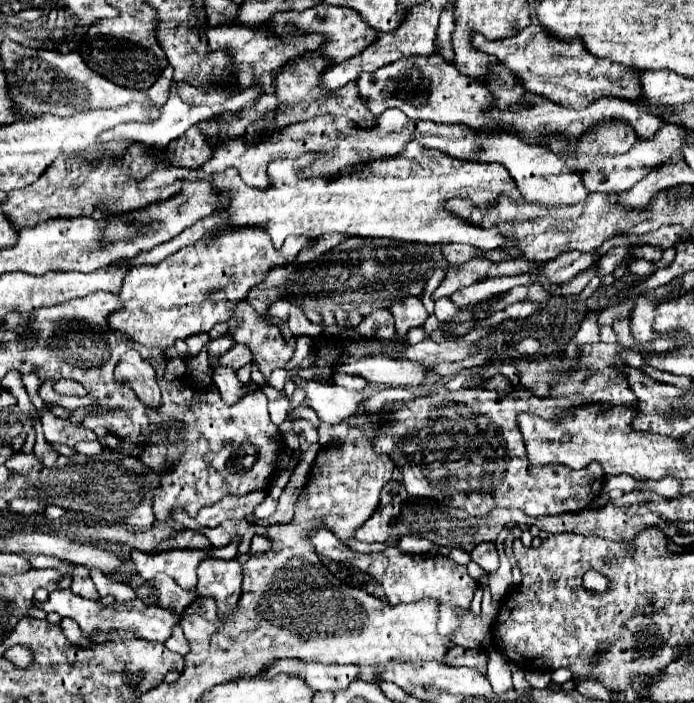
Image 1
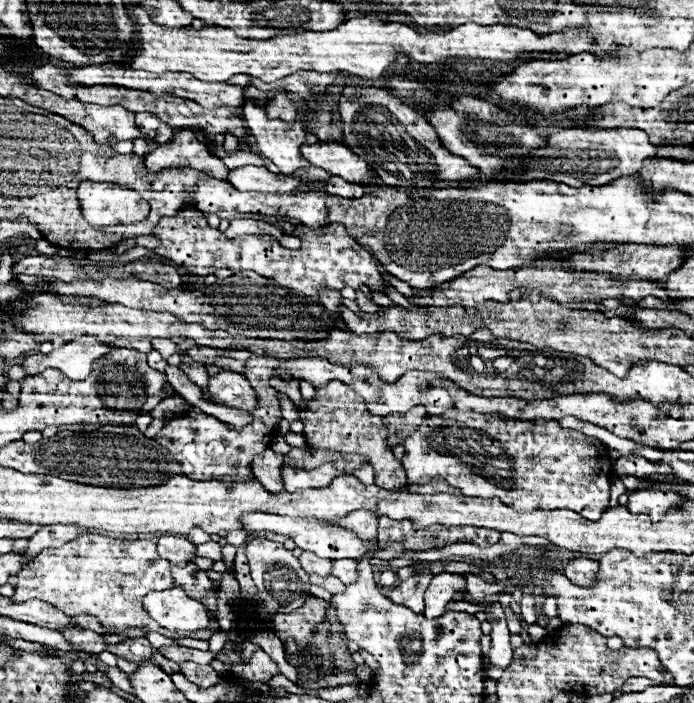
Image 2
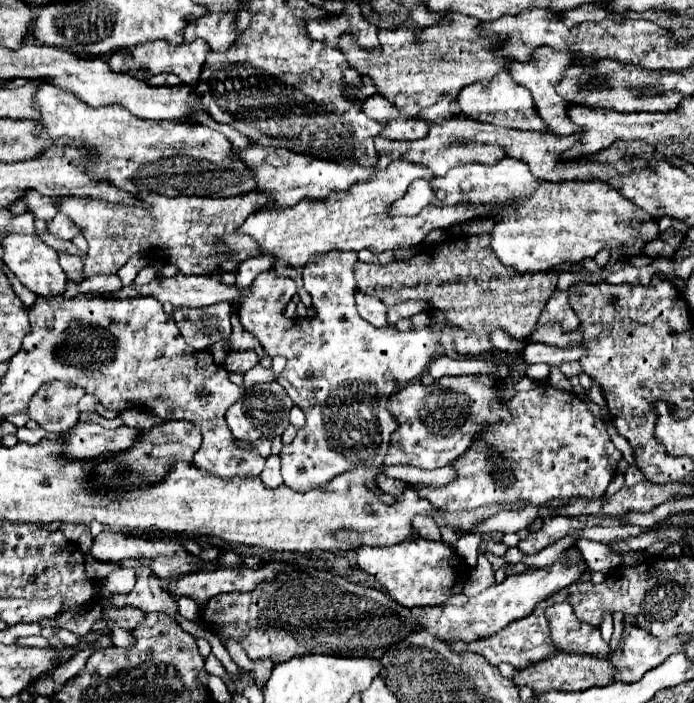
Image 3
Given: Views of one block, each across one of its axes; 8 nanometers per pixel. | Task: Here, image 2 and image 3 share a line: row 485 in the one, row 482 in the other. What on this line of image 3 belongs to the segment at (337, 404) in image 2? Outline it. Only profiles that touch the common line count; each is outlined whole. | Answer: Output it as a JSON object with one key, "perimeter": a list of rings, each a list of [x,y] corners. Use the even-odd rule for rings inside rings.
{"perimeter":[[[380,476],[376,482],[378,482],[378,487],[382,492],[394,497],[401,496],[402,492],[407,489],[407,484],[400,482],[400,480],[394,480],[394,478],[388,478],[388,476]]]}

